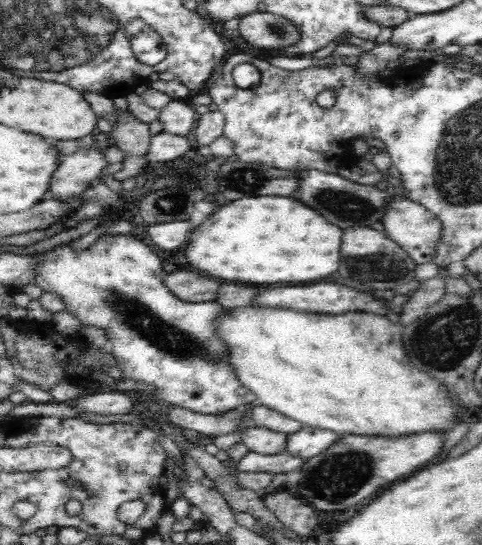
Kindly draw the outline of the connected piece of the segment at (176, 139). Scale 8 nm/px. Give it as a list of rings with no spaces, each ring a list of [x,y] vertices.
[[[162,130],[158,134],[151,135],[148,150],[143,157],[151,166],[164,164],[184,155],[189,149],[190,144],[186,137],[174,136]]]

